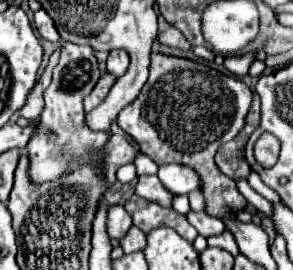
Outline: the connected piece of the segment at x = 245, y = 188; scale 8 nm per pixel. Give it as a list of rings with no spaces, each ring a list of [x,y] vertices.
[[[245,179],[237,180],[236,186],[248,203],[252,203],[252,205],[254,205],[258,211],[262,211],[266,217],[270,217],[270,211],[268,211],[268,209],[270,209],[270,203],[268,203],[268,199],[264,199],[260,193],[257,193]]]

